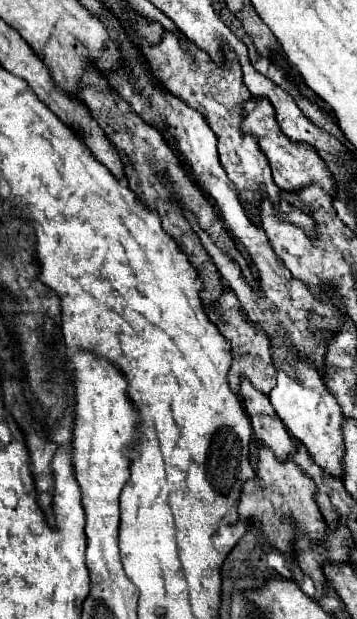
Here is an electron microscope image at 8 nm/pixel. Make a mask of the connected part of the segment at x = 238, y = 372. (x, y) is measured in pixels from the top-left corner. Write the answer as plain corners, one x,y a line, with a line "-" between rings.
227,288
223,292
223,296
219,298
219,302
211,308
207,308
207,314
209,318
217,324
217,328
221,330
221,334
227,338
227,342
231,344
231,354
233,354
233,366
229,370
229,384
231,384
231,390
239,396
241,400
241,394
239,394
239,384
241,380
249,380
259,392
263,394
269,394
273,388
275,388
275,366
271,362
271,352
269,352
269,338
267,334
263,332
263,328
255,326
249,318
247,318
247,312
243,310
243,306
239,304
237,296

